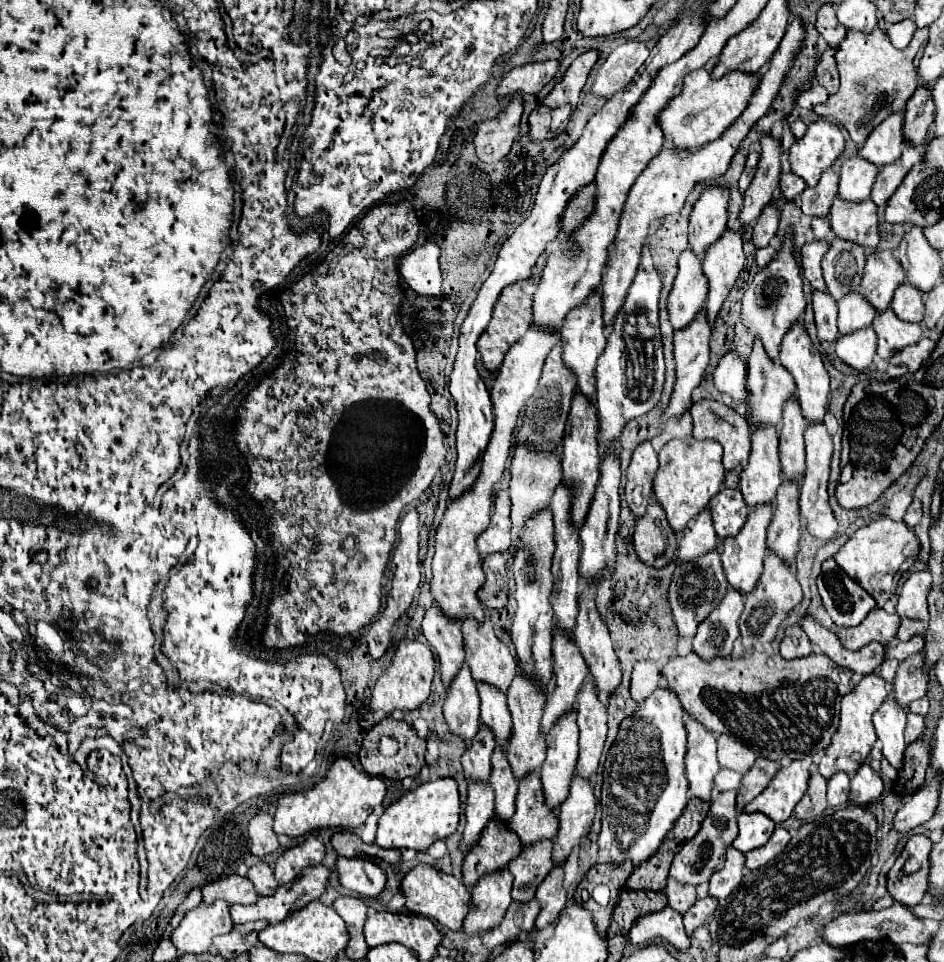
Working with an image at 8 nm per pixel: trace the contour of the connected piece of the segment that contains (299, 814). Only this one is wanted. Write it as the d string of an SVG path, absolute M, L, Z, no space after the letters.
M337 758L331 764L331 770L327 772L325 780L319 782L315 788L307 792L283 794L277 800L273 830L277 834L285 834L291 838L303 836L315 828L325 828L325 826L353 830L367 820L367 816L375 810L375 806L383 802L385 794L387 794L387 788L379 776L357 772L349 758Z

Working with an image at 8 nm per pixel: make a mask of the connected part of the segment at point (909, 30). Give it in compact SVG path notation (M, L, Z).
M905 20L905 22L897 22L897 24L889 24L887 34L889 34L891 42L893 42L897 48L905 48L905 46L911 42L915 30L917 30L915 22L913 22L913 20Z

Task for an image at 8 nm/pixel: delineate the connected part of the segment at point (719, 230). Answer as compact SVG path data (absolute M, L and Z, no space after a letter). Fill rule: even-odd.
M709 188L695 202L689 218L689 248L699 258L727 230L727 188Z

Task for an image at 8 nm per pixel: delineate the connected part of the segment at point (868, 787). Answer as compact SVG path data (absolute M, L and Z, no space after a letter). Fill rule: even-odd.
M861 764L861 768L851 776L851 792L849 792L849 800L853 804L865 806L873 800L877 800L883 792L883 782L881 776L871 770L869 764Z

